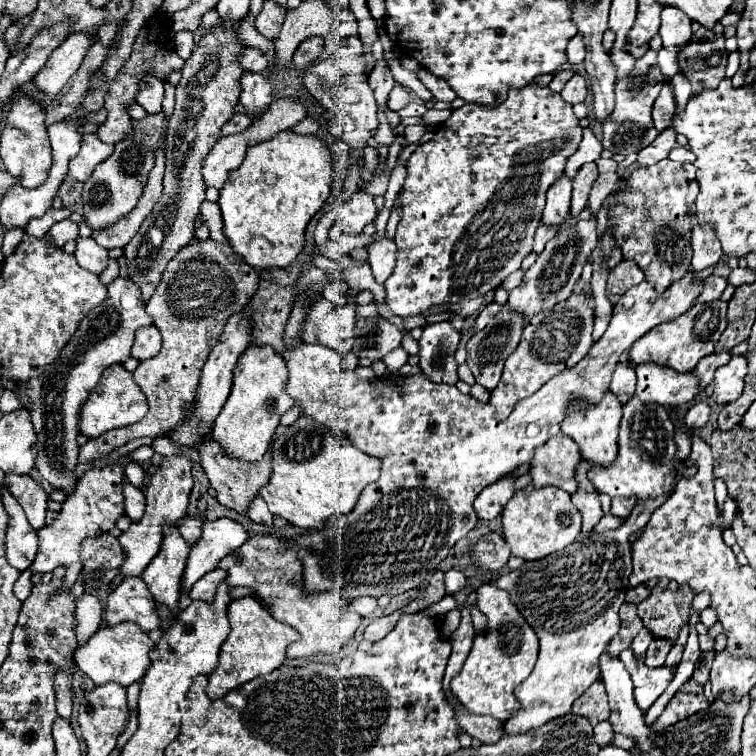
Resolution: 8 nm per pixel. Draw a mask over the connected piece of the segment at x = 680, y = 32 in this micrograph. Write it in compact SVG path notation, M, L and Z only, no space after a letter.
M664 6L662 10L662 26L660 26L660 36L664 42L664 48L668 50L678 50L686 46L692 38L692 20L678 8L674 6Z

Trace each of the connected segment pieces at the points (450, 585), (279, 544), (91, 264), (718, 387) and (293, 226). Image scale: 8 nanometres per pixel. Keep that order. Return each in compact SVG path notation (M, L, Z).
M448 570L446 572L446 588L448 592L460 592L466 586L466 576L460 570Z
M252 536L238 550L226 556L218 568L226 568L230 586L244 586L246 580L270 580L272 594L264 598L270 606L270 612L278 622L290 624L300 632L300 640L290 644L286 650L286 658L312 658L314 654L338 654L346 642L354 636L360 626L360 616L348 610L348 600L340 596L340 592L320 592L320 594L304 594L302 590L302 562L296 558L296 548L286 548L282 538L276 536Z
M76 238L76 260L92 274L102 274L108 266L108 250L98 246L94 238Z
M732 356L732 360L718 368L714 374L714 402L728 404L734 402L744 390L744 378L748 374L746 356Z
M290 130L274 136L272 140L250 146L240 168L230 172L224 188L220 190L218 206L222 210L224 236L232 250L256 270L286 268L306 244L306 226L312 216L324 206L332 186L332 156L326 142L314 136L296 136Z

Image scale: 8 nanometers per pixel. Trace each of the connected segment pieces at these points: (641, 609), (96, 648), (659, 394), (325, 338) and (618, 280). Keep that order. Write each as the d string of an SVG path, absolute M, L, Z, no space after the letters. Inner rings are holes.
M688 584L678 586L676 590L670 588L654 588L650 592L650 596L638 604L638 616L644 622L644 626L652 632L654 638L666 638L676 642L678 640L678 632L684 624L688 624L690 620L690 608L692 608L692 600L694 600L694 592Z
M122 622L116 626L102 626L94 636L88 638L86 644L78 644L74 650L76 666L94 680L96 686L106 682L116 682L122 686L130 686L132 682L140 680L150 666L150 650L154 642L148 638L146 632L138 628L134 622Z
M640 364L636 374L636 396L646 400L646 404L680 406L692 402L702 392L694 372L682 374L670 368L658 368L656 364Z
M350 300L344 308L338 308L328 314L318 326L320 342L338 352L352 352L354 338L356 338L356 310L354 302Z
M622 260L614 270L610 270L610 276L608 276L608 290L606 292L608 292L610 302L616 304L628 288L632 288L640 282L644 282L644 274L638 268L638 264Z

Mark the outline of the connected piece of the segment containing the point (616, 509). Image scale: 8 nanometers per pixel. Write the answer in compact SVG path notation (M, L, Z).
M626 496L626 498L614 498L612 500L612 514L614 516L630 516L632 508L636 506L636 496Z

